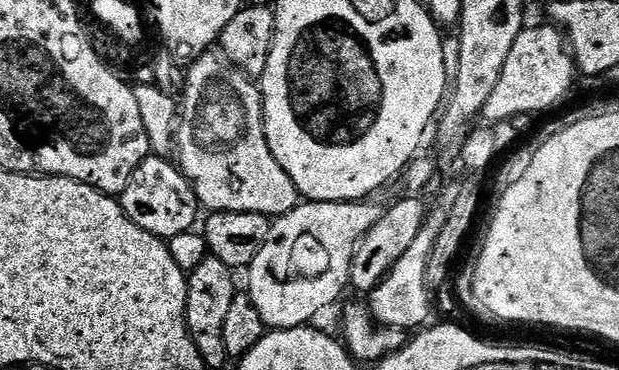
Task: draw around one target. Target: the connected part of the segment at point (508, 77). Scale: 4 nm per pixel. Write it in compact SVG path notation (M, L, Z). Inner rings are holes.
M544 23L544 25L535 25L532 27L525 27L517 35L517 43L513 43L513 51L509 51L509 59L505 59L505 71L501 71L501 83L497 83L497 88L494 89L493 95L489 95L489 103L485 103L483 112L481 114L482 120L487 121L503 121L503 123L509 123L514 119L515 116L525 115L530 113L532 115L539 115L543 113L546 109L551 109L567 92L571 89L571 84L574 83L575 77L577 78L577 66L575 63L575 58L572 57L570 48L560 30L556 29L554 25L550 23Z

